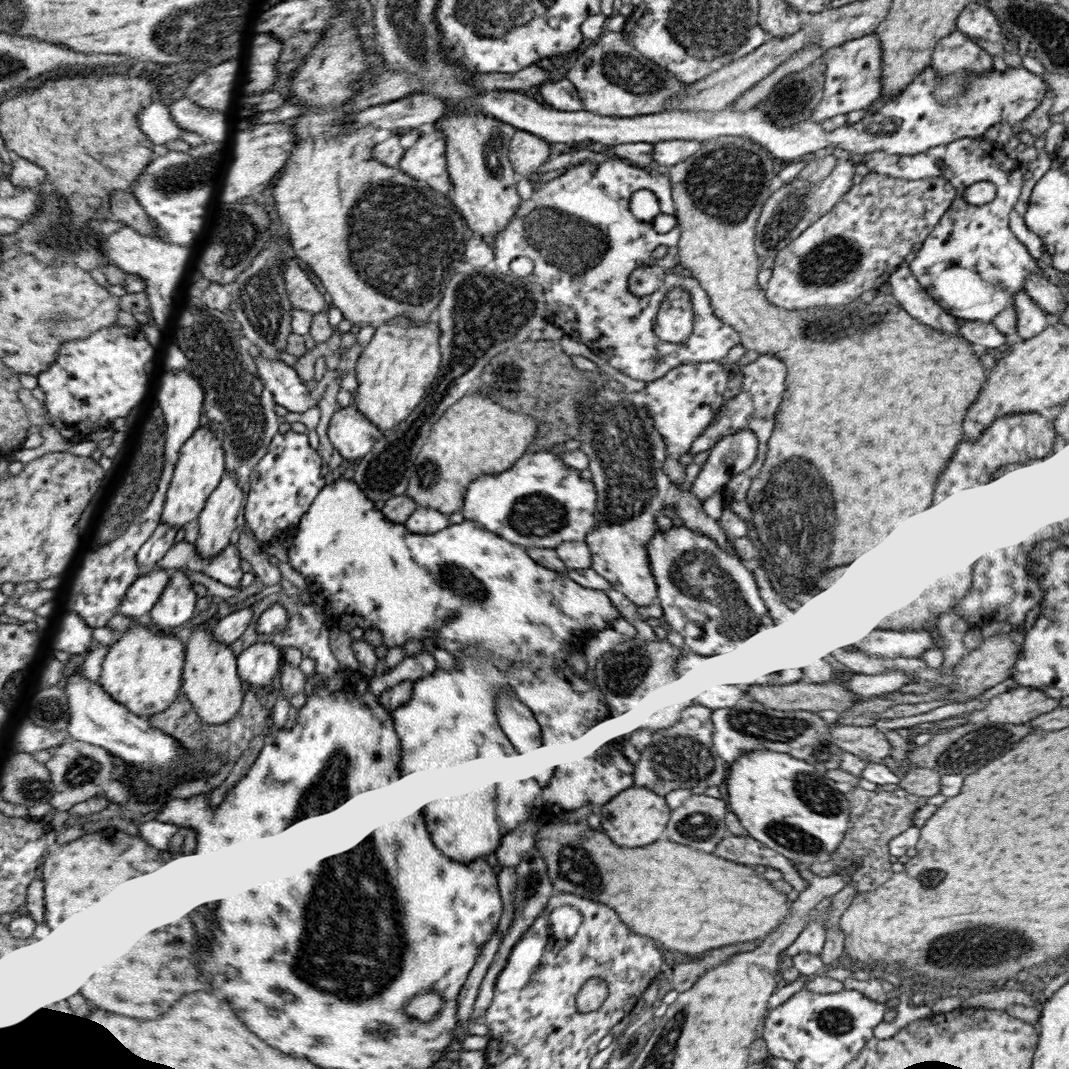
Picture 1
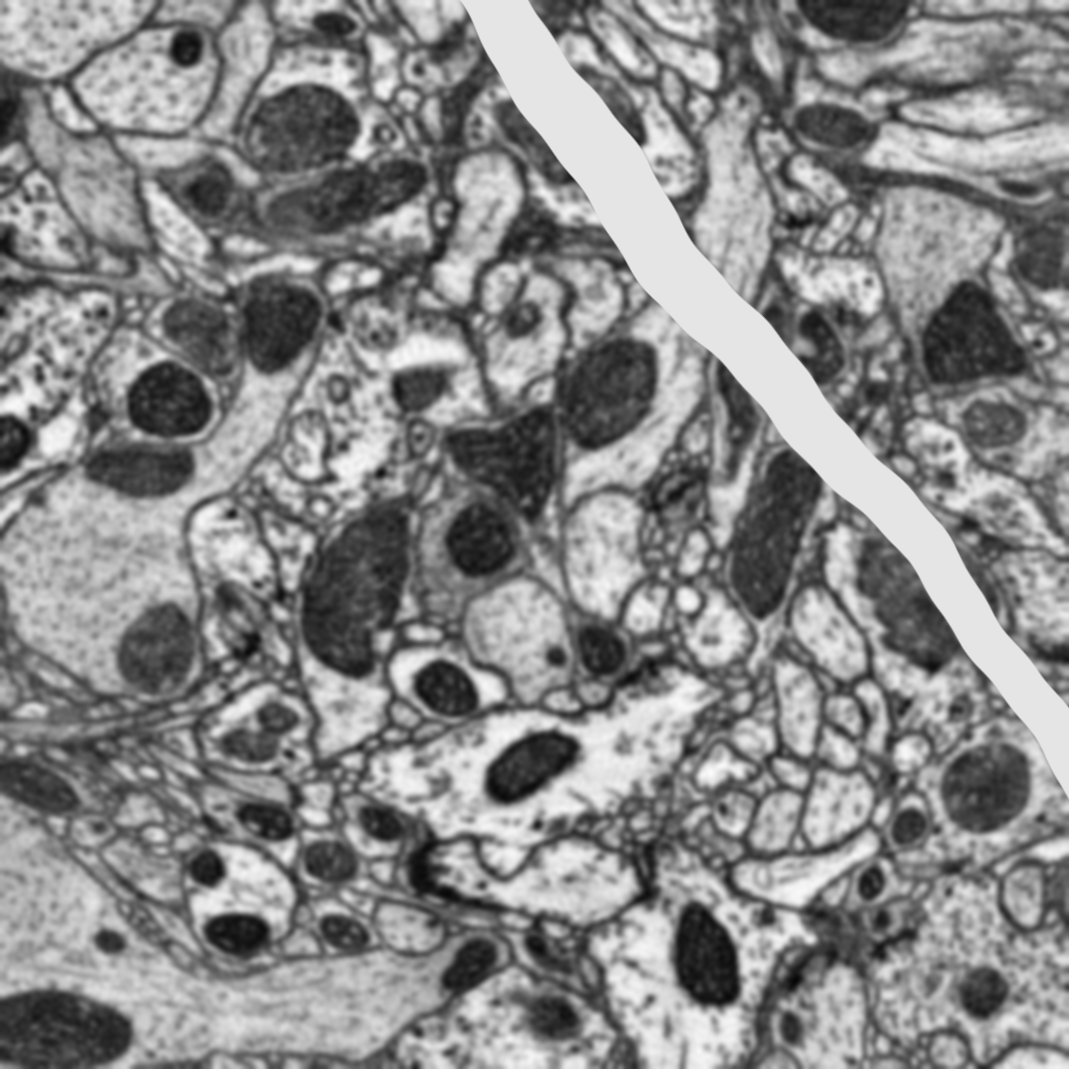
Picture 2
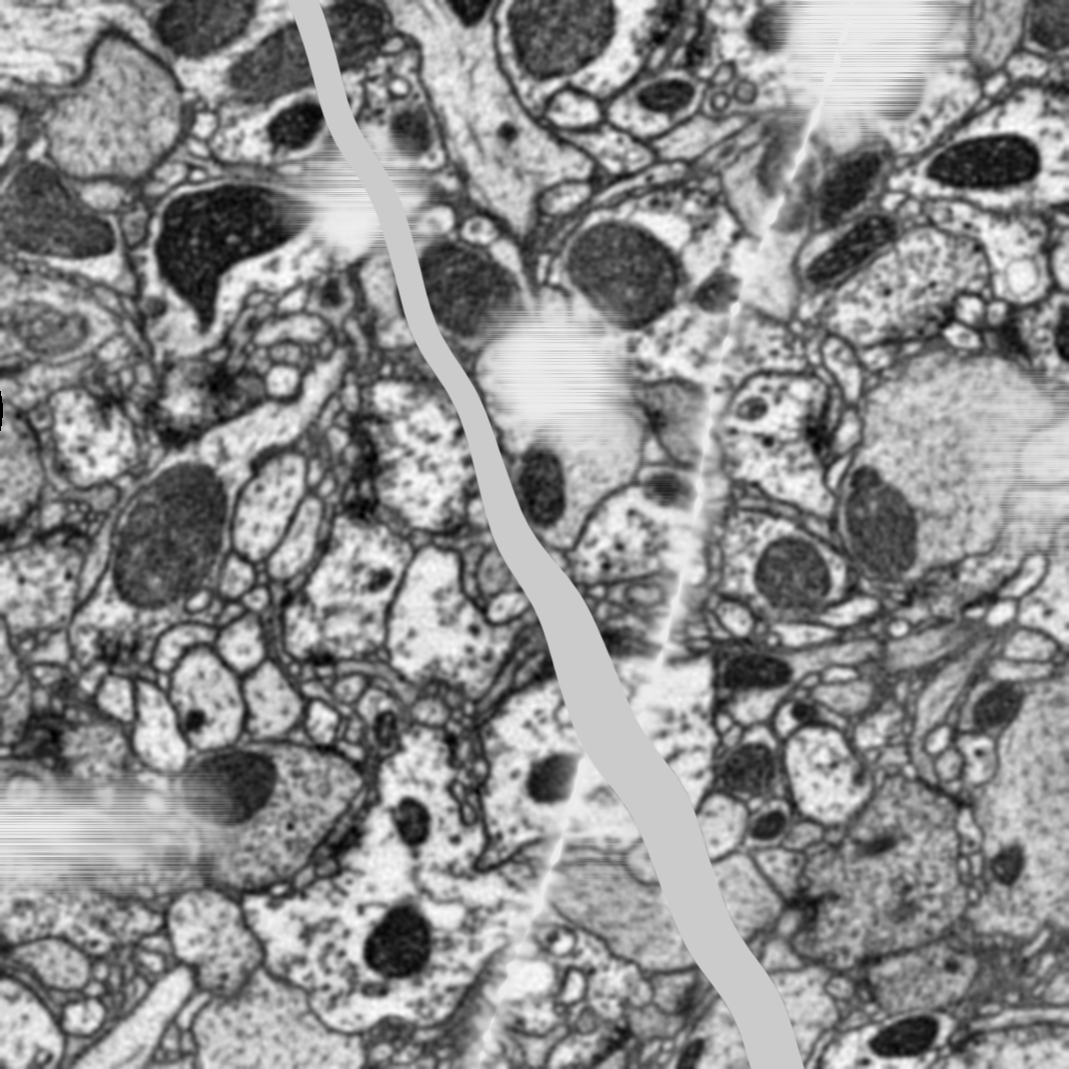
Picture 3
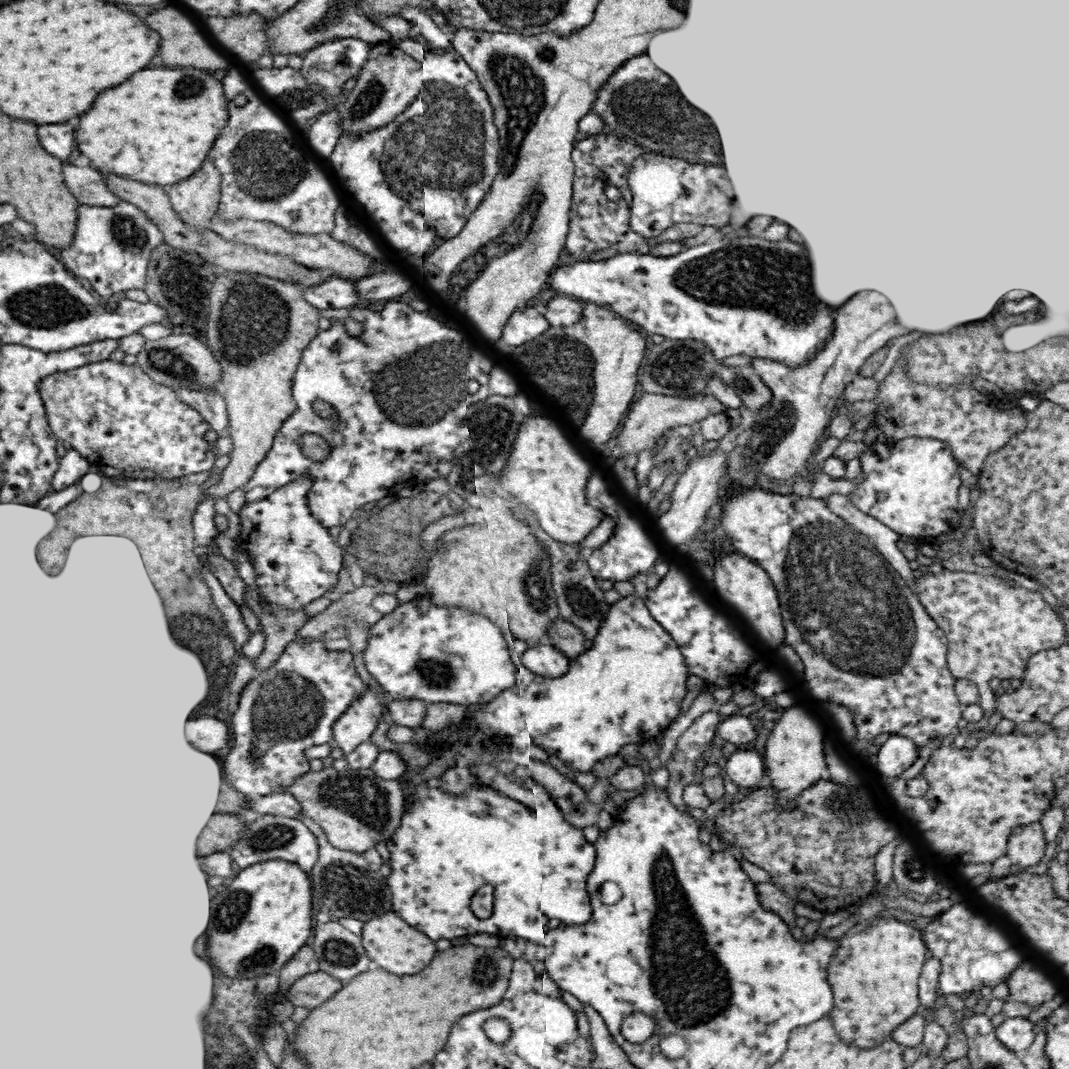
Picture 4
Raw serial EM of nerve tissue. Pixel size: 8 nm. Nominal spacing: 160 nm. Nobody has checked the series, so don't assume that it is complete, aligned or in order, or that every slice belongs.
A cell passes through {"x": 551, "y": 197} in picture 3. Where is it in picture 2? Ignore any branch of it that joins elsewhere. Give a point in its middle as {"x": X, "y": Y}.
{"x": 501, "y": 284}

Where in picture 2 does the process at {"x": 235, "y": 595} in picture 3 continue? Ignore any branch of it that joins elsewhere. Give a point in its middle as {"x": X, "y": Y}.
{"x": 873, "y": 699}

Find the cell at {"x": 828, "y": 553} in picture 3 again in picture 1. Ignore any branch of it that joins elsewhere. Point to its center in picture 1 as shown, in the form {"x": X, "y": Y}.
{"x": 700, "y": 584}

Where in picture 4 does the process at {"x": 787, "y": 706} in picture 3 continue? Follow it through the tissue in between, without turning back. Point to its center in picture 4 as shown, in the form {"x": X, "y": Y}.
{"x": 270, "y": 837}

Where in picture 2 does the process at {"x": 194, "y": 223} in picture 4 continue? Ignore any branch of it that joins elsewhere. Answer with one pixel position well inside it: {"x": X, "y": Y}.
{"x": 246, "y": 40}

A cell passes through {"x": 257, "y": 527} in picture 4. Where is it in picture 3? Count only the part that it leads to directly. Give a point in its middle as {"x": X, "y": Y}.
{"x": 768, "y": 444}

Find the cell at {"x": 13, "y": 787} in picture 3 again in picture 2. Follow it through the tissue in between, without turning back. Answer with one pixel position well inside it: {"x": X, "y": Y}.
{"x": 1021, "y": 888}

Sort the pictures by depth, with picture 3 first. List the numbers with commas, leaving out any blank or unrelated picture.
3, 4, 1, 2

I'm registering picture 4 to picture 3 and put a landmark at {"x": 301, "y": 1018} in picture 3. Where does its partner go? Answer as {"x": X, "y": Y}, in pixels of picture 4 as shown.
{"x": 795, "y": 1058}

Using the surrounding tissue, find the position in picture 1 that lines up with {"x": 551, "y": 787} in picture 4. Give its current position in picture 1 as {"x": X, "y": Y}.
{"x": 433, "y": 642}

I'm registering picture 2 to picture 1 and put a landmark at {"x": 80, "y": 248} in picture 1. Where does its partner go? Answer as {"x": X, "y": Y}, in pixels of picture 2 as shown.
{"x": 953, "y": 349}

